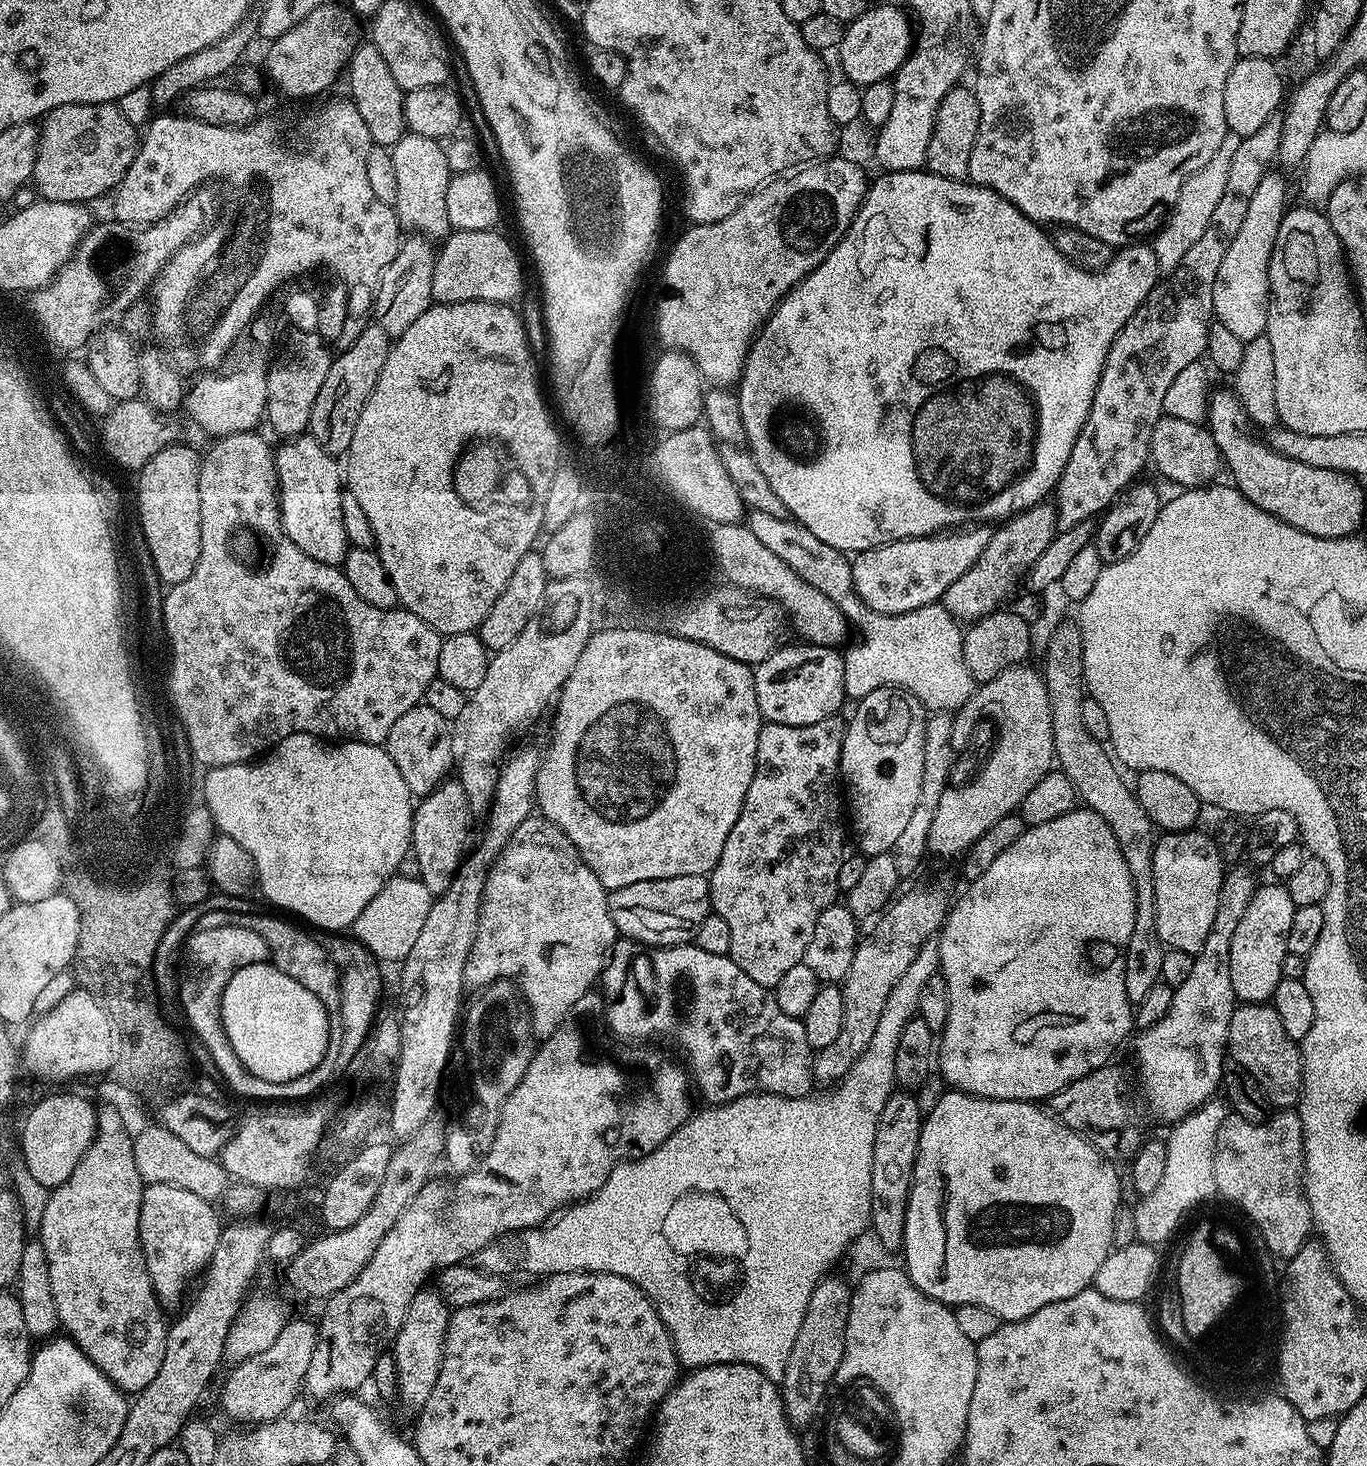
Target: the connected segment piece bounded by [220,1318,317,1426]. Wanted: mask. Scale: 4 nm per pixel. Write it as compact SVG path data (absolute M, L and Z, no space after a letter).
M289 1319L288 1325L274 1338L268 1350L254 1354L248 1360L241 1360L236 1369L224 1380L224 1389L220 1392L220 1404L224 1412L232 1420L249 1420L252 1426L259 1426L269 1420L278 1420L285 1415L284 1412L296 1400L296 1395L301 1395L306 1378L306 1370L310 1370L310 1358L314 1354L316 1345L317 1325L308 1320Z

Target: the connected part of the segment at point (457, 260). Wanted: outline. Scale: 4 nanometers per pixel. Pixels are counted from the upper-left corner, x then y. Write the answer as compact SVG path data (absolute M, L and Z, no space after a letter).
M466 230L453 231L439 245L436 253L436 265L433 268L432 299L438 304L453 304L454 302L494 302L495 304L511 305L512 300L520 296L524 288L524 272L520 269L520 260L512 249L512 244L504 236L499 236L496 230Z

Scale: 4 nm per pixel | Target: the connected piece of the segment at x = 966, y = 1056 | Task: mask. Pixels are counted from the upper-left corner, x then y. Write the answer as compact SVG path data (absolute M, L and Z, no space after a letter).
M1077 806L1050 822L1031 825L1010 850L998 854L984 875L967 887L968 896L951 905L950 915L938 936L938 968L950 994L950 1014L938 1040L938 1072L955 1091L985 1096L987 1100L1047 1101L1055 1092L1070 1086L1070 1082L1105 1067L1111 1061L1108 1059L1112 1051L1127 1038L1128 1031L1133 1031L1134 1008L1128 1003L1124 977L1124 954L1128 951L1136 913L1136 884L1130 866L1126 866L1126 858L1118 850L1118 838L1114 838L1104 819L1097 812Z

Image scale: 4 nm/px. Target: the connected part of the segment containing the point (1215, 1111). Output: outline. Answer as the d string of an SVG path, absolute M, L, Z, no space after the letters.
M1213 1098L1205 1102L1200 1108L1196 1108L1186 1118L1177 1120L1171 1125L1169 1136L1166 1136L1168 1149L1166 1150L1166 1174L1162 1174L1162 1182L1158 1182L1158 1190L1154 1190L1152 1196L1143 1197L1140 1205L1135 1206L1133 1211L1135 1239L1142 1244L1161 1246L1176 1232L1176 1227L1184 1220L1184 1215L1191 1208L1199 1206L1203 1200L1217 1195L1216 1183L1214 1182L1214 1154L1216 1153L1216 1139L1218 1130L1226 1118L1226 1104L1223 1099Z

